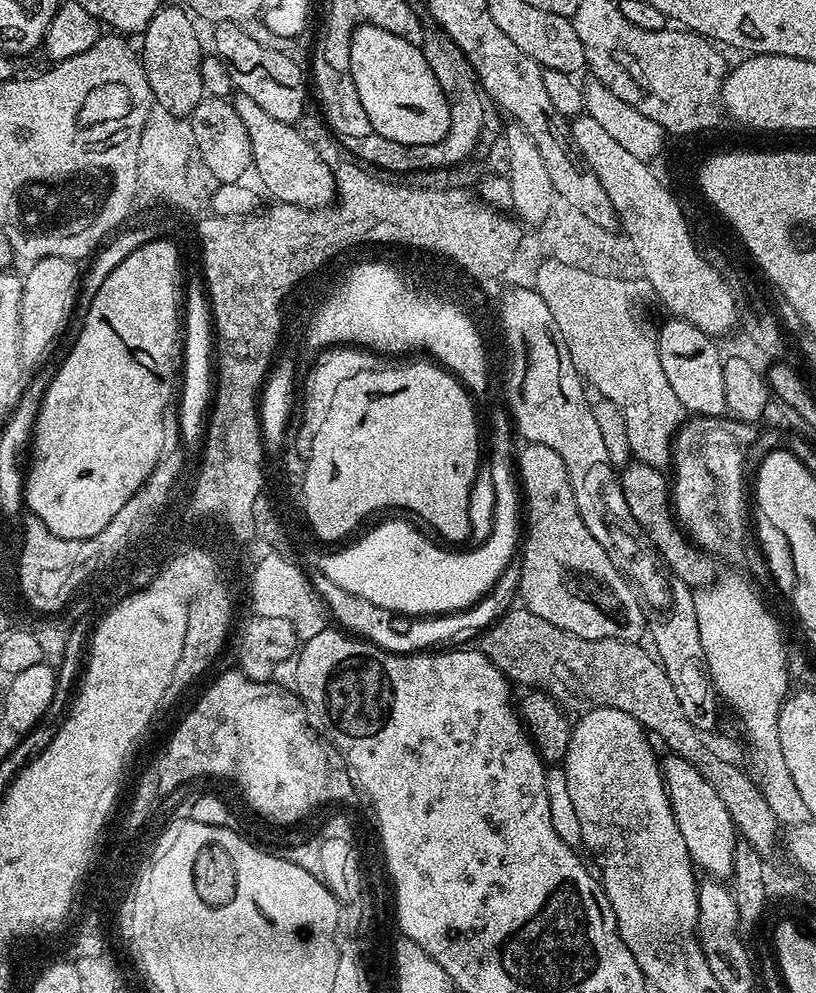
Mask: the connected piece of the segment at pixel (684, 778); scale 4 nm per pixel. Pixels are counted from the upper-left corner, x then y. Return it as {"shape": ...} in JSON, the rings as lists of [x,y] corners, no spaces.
{"shape":[[[675,754],[665,757],[662,760],[664,784],[668,788],[670,806],[678,822],[678,831],[682,833],[682,842],[686,842],[686,850],[690,850],[692,855],[692,863],[701,873],[705,872],[705,877],[717,882],[727,881],[734,870],[738,839],[736,827],[730,818],[730,810],[726,810],[726,802],[718,798],[718,790],[714,790],[714,786],[710,786],[710,782],[702,778],[702,774],[693,764]]]}

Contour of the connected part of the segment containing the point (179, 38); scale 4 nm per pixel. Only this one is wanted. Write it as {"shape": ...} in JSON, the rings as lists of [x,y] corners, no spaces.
{"shape":[[[161,6],[152,21],[145,26],[142,33],[144,45],[139,45],[140,63],[144,65],[146,82],[150,82],[152,99],[160,104],[169,116],[191,117],[194,106],[204,99],[206,93],[202,86],[200,61],[200,40],[196,37],[193,17],[183,7],[168,8]]]}

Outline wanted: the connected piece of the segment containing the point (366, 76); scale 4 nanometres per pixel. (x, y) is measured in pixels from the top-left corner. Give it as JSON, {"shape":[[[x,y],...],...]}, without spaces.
{"shape":[[[362,24],[353,33],[350,42],[348,74],[352,77],[359,101],[370,118],[370,125],[382,138],[390,142],[402,142],[406,146],[430,146],[446,138],[450,130],[448,97],[442,86],[438,86],[438,78],[434,78],[434,70],[430,70],[421,48],[411,45],[397,34],[379,29],[378,26]]]}

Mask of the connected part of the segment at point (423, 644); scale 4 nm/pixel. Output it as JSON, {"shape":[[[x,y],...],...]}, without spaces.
{"shape":[[[514,558],[506,566],[506,570],[502,570],[500,577],[492,583],[491,590],[485,592],[476,603],[468,608],[461,608],[458,612],[428,614],[423,618],[413,619],[416,621],[408,629],[404,629],[391,628],[386,621],[380,620],[382,612],[375,604],[371,604],[370,601],[358,594],[350,594],[350,590],[342,590],[342,586],[338,586],[338,582],[326,578],[323,572],[316,570],[310,576],[314,590],[324,601],[327,615],[341,629],[367,640],[369,644],[377,644],[379,648],[384,648],[387,652],[401,654],[412,654],[417,650],[432,650],[443,645],[440,644],[443,640],[460,640],[463,636],[470,635],[471,632],[476,634],[490,627],[495,620],[500,619],[509,608],[517,603],[521,578],[522,562],[519,558]]]}

